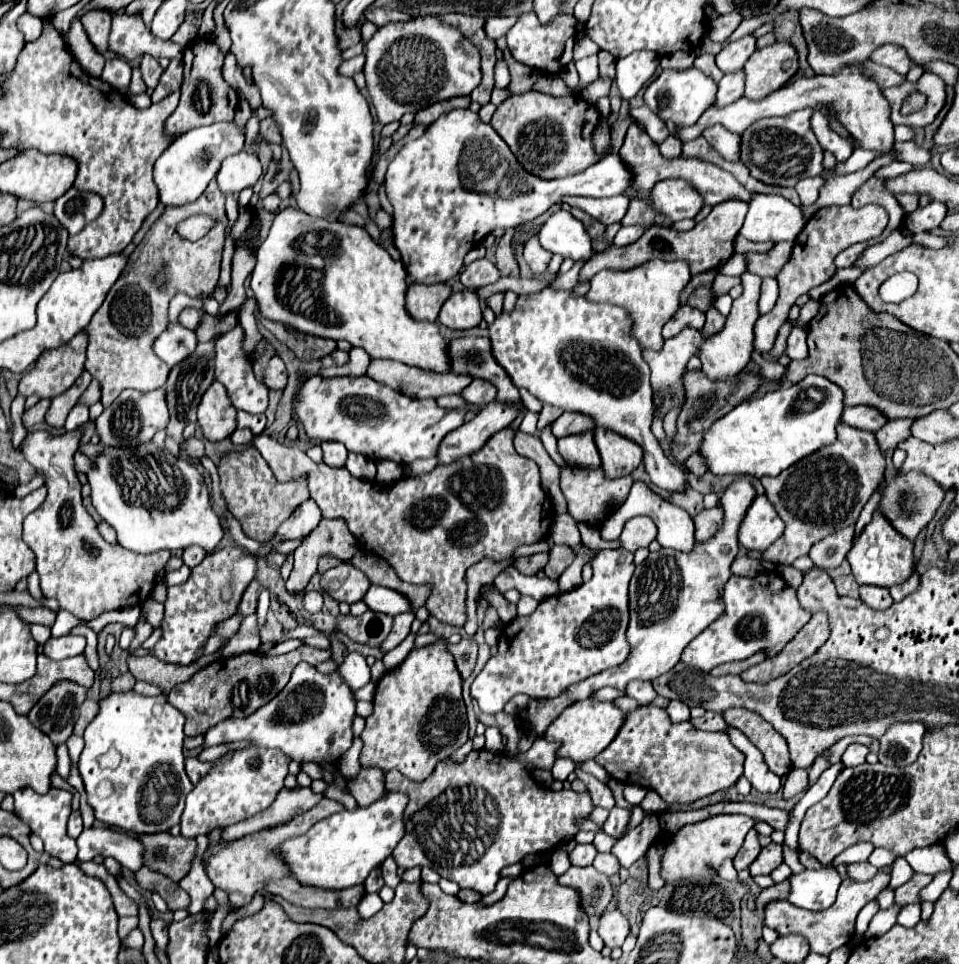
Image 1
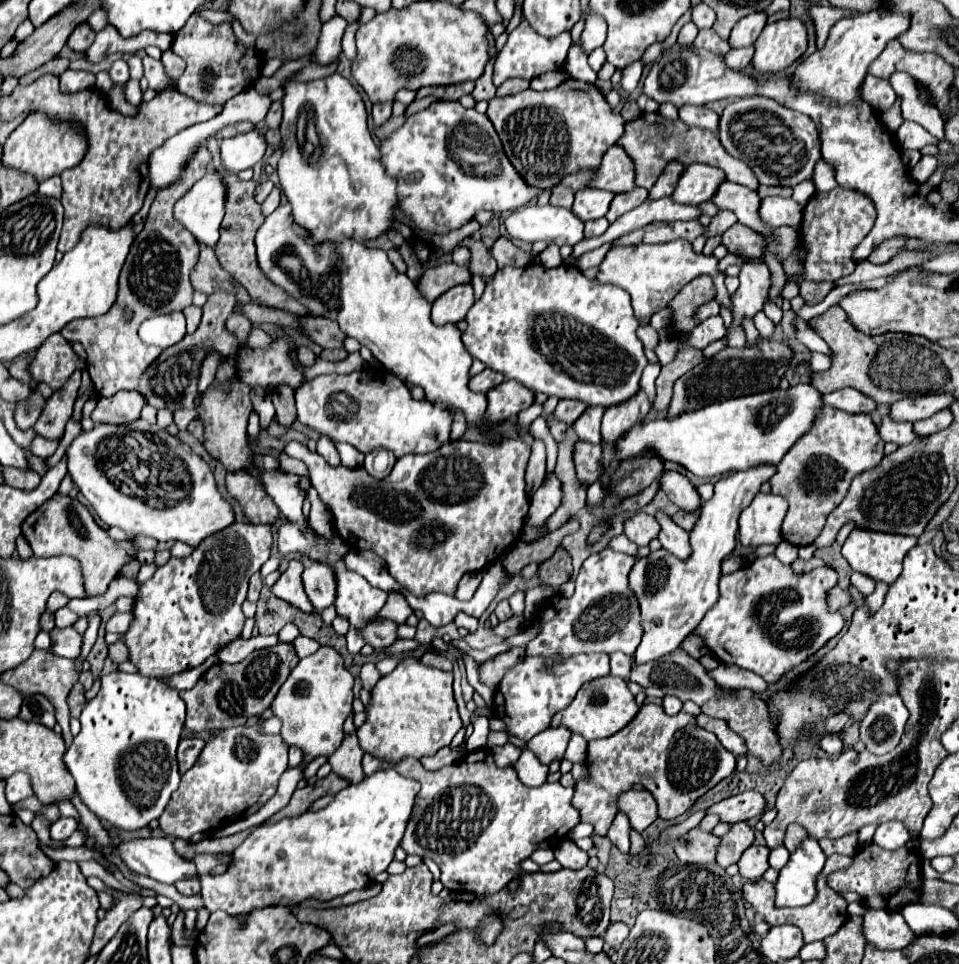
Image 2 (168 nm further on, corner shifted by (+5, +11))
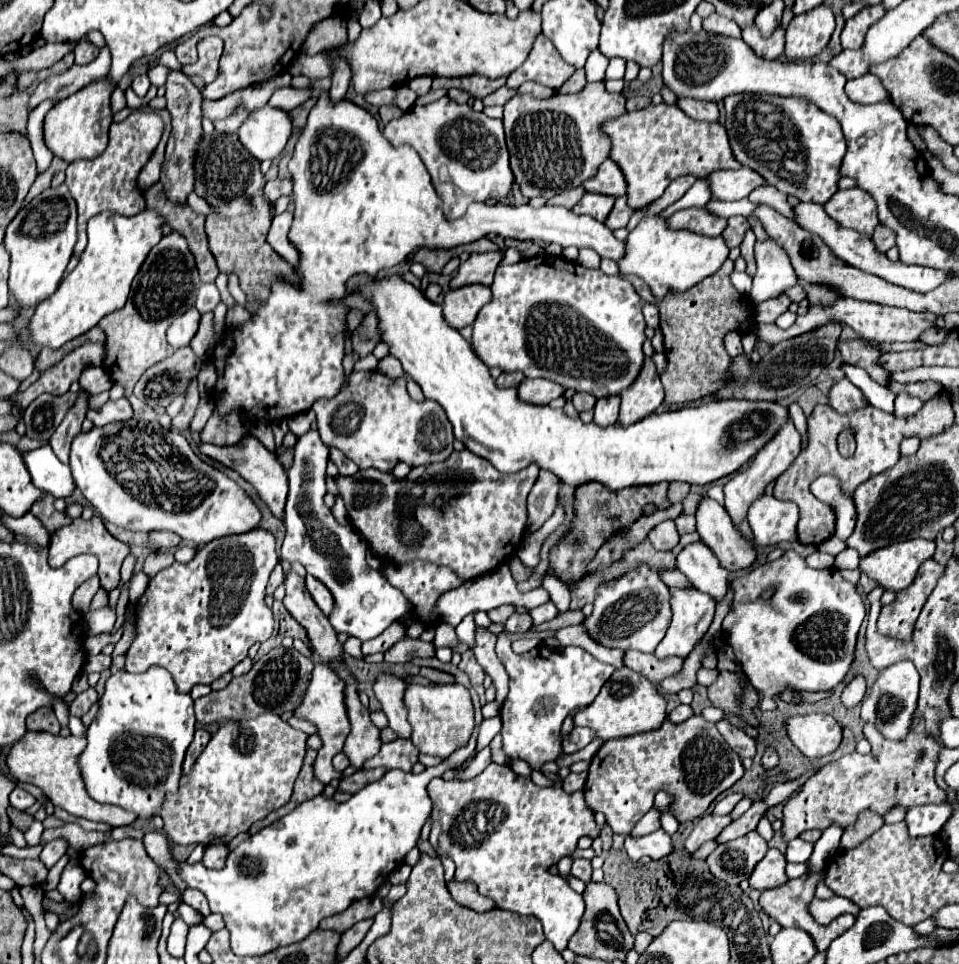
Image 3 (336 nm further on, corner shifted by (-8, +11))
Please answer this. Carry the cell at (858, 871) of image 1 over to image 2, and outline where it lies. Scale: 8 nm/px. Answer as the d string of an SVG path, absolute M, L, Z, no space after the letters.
M851 833L851 835L845 835L837 841L829 841L825 839L823 841L823 851L827 855L833 855L833 853L841 853L841 855L855 855L857 853L857 833Z

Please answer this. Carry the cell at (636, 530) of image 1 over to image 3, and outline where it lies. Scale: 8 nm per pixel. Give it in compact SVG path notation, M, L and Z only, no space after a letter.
M668 519L668 521L662 521L660 525L656 525L656 527L650 531L648 539L650 539L650 543L654 545L654 549L658 549L658 551L672 551L672 549L678 545L680 535L676 533L674 521Z

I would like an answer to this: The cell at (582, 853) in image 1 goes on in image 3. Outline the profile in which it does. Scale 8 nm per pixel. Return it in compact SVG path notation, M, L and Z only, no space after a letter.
M576 859L572 863L572 875L576 879L582 879L584 883L590 883L590 875L592 875L592 867L590 867L590 861L588 859Z

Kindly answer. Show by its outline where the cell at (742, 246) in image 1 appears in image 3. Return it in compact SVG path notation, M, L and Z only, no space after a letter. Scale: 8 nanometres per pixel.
M748 229L746 237L744 237L742 245L740 245L740 251L742 251L742 257L744 257L746 265L748 265L746 273L748 273L750 277L754 277L754 273L756 273L756 261L754 261L754 243L756 243L756 237L754 237L754 233Z

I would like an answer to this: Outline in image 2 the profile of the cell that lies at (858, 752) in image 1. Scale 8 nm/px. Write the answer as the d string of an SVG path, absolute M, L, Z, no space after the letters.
M839 733L821 737L821 739L819 739L819 745L821 745L821 749L827 751L829 755L839 755L839 753L845 749L845 741L843 741L843 737L841 737Z

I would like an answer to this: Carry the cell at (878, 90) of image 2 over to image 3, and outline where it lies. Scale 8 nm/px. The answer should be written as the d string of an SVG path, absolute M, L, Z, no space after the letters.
M866 73L858 79L848 81L846 83L846 95L854 103L882 103L882 101L888 101L886 89L882 89L882 83L872 73Z

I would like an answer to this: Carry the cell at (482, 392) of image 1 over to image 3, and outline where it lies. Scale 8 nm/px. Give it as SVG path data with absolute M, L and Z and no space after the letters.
M514 371L514 373L502 373L502 375L496 379L498 387L518 387L522 381L524 381L524 375L518 373L518 371Z

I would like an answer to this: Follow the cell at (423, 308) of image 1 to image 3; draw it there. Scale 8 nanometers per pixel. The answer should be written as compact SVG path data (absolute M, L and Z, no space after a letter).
M488 251L488 253L472 253L468 261L460 265L460 271L450 283L450 289L464 287L470 283L482 283L482 285L492 285L494 281L494 271L500 265L504 257L504 251Z

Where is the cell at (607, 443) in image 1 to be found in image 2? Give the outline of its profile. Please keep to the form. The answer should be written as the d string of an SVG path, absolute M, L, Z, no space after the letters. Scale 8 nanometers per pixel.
M643 389L633 397L633 401L625 401L625 405L615 405L613 409L605 409L603 423L601 423L601 437L603 443L615 449L617 441L627 433L629 429L641 425L651 409L649 399L645 397Z

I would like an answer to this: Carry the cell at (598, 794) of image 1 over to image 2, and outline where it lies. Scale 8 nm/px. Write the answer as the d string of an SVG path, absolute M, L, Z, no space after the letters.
M573 735L569 741L569 747L565 751L565 759L571 763L585 763L587 759L587 741L581 735Z

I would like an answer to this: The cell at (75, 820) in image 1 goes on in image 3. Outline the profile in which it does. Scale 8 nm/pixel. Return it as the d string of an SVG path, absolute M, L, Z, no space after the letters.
M54 839L44 845L44 849L40 853L40 861L46 865L46 869L52 869L58 863L58 859L66 853L66 847L68 847L68 843L64 839Z

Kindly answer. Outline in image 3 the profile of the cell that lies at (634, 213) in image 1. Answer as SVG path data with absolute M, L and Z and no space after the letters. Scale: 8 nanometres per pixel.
M618 197L616 203L614 203L614 207L612 207L612 211L610 211L610 215L608 215L608 219L604 221L604 225L608 229L612 229L612 231L620 229L620 227L626 227L632 213L634 213L634 209L630 209L626 205L626 197Z

